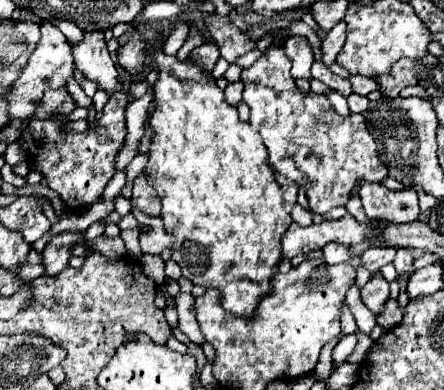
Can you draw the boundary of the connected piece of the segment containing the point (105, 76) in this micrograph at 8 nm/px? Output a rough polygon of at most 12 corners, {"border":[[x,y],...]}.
{"border":[[85,32],[73,46],[77,70],[109,96],[123,80],[103,32]]}

